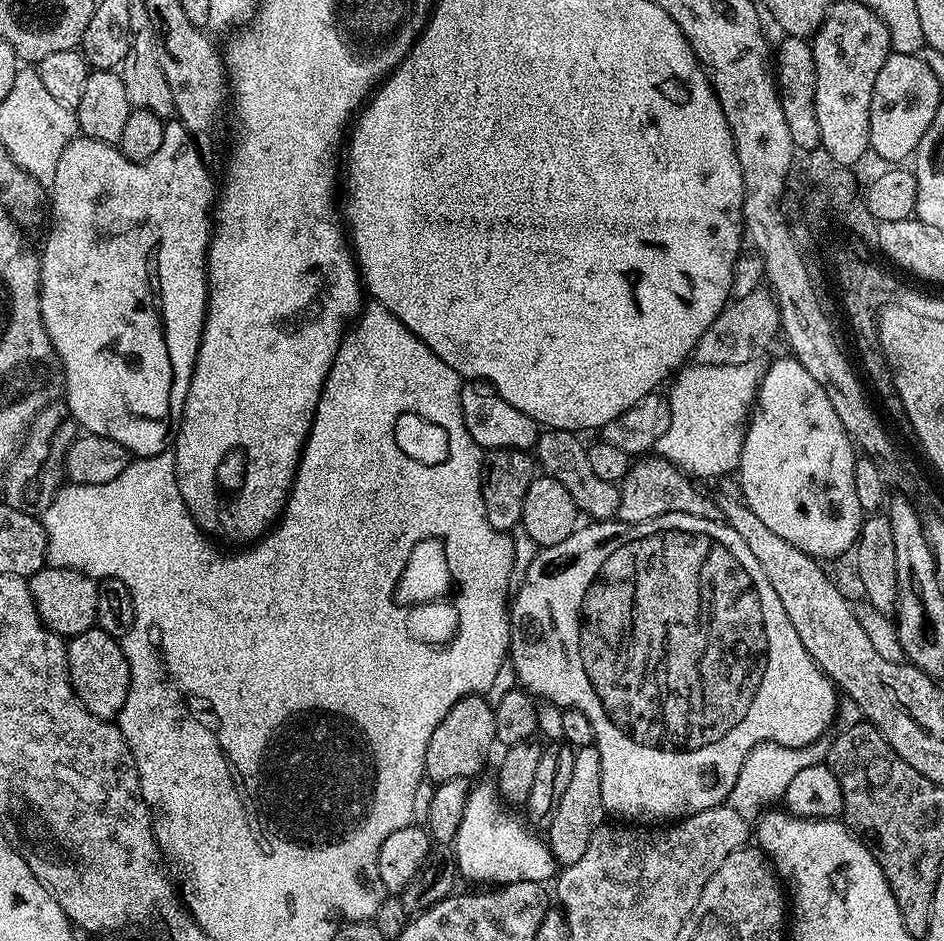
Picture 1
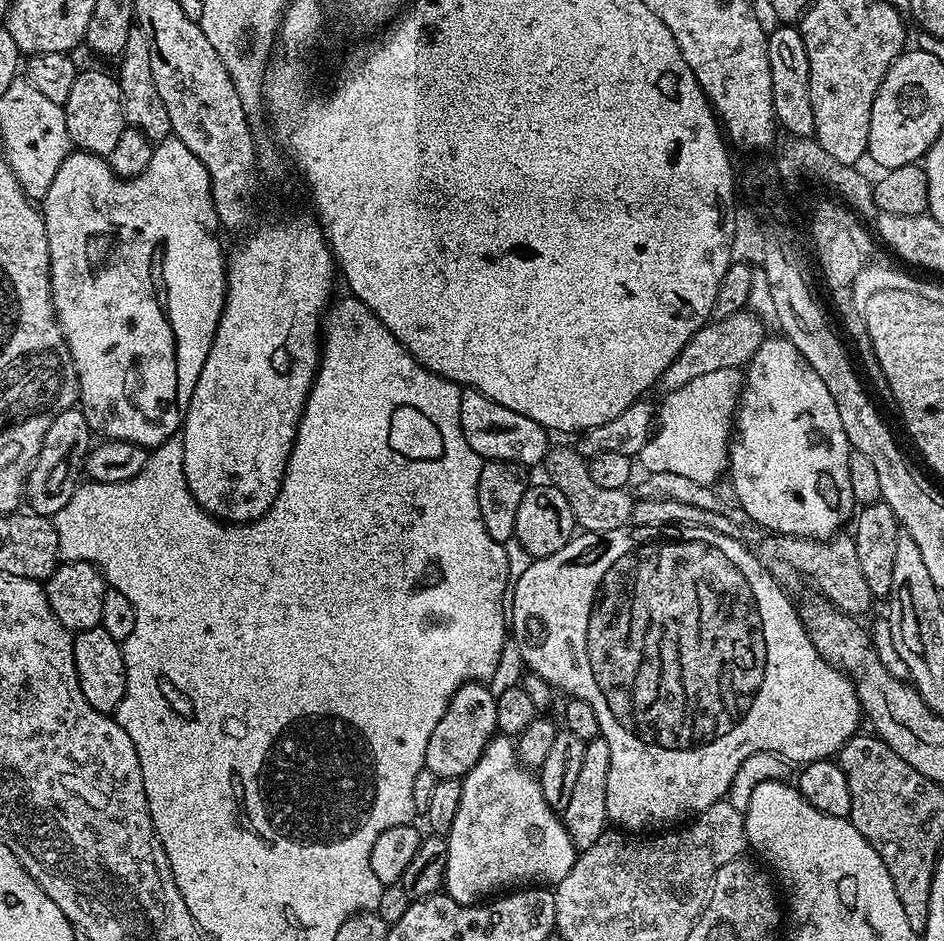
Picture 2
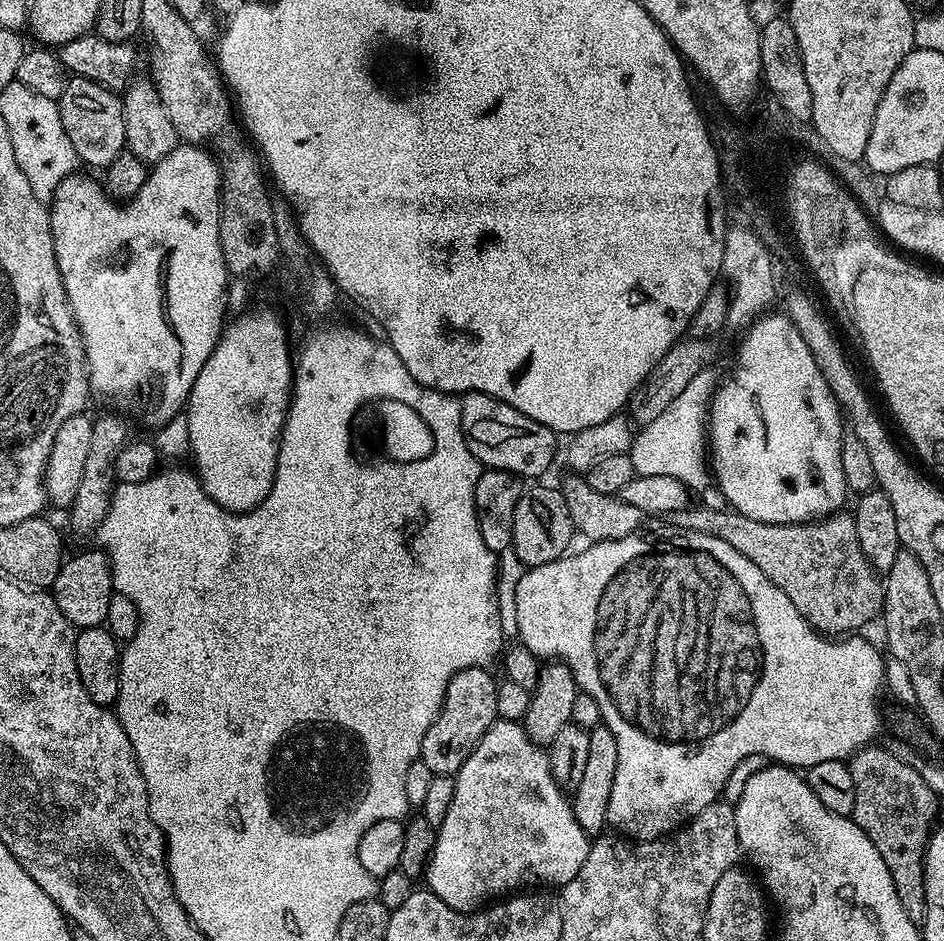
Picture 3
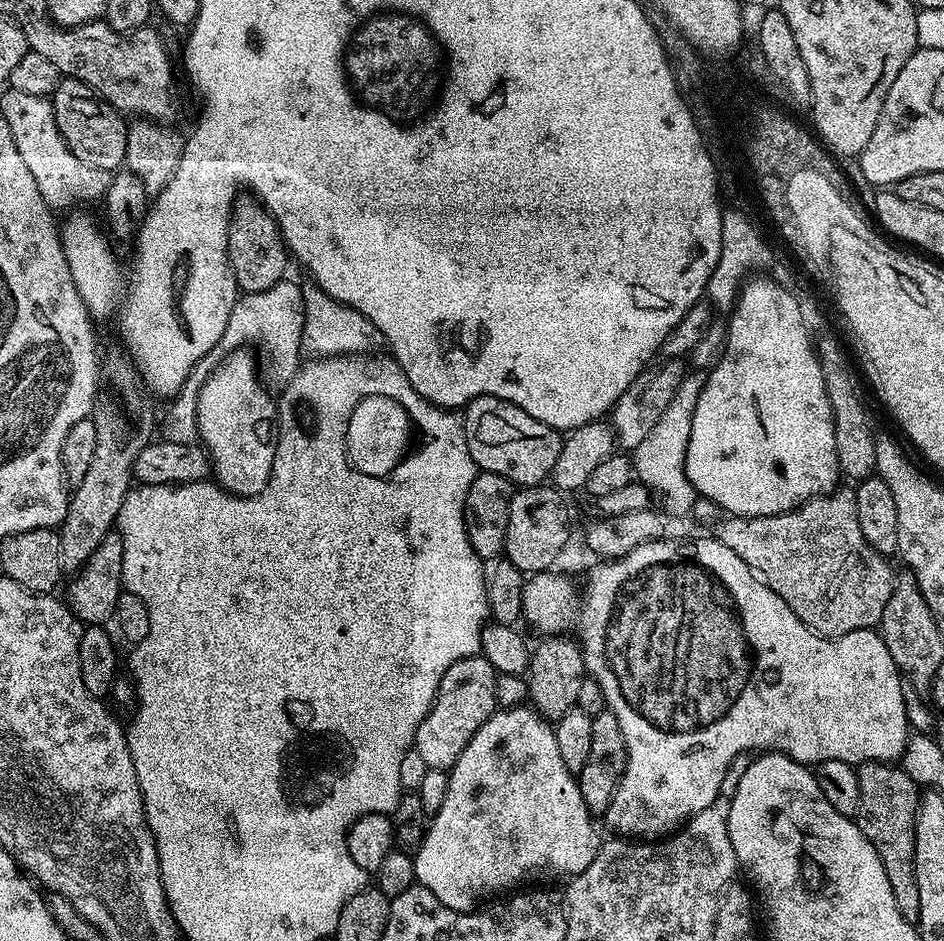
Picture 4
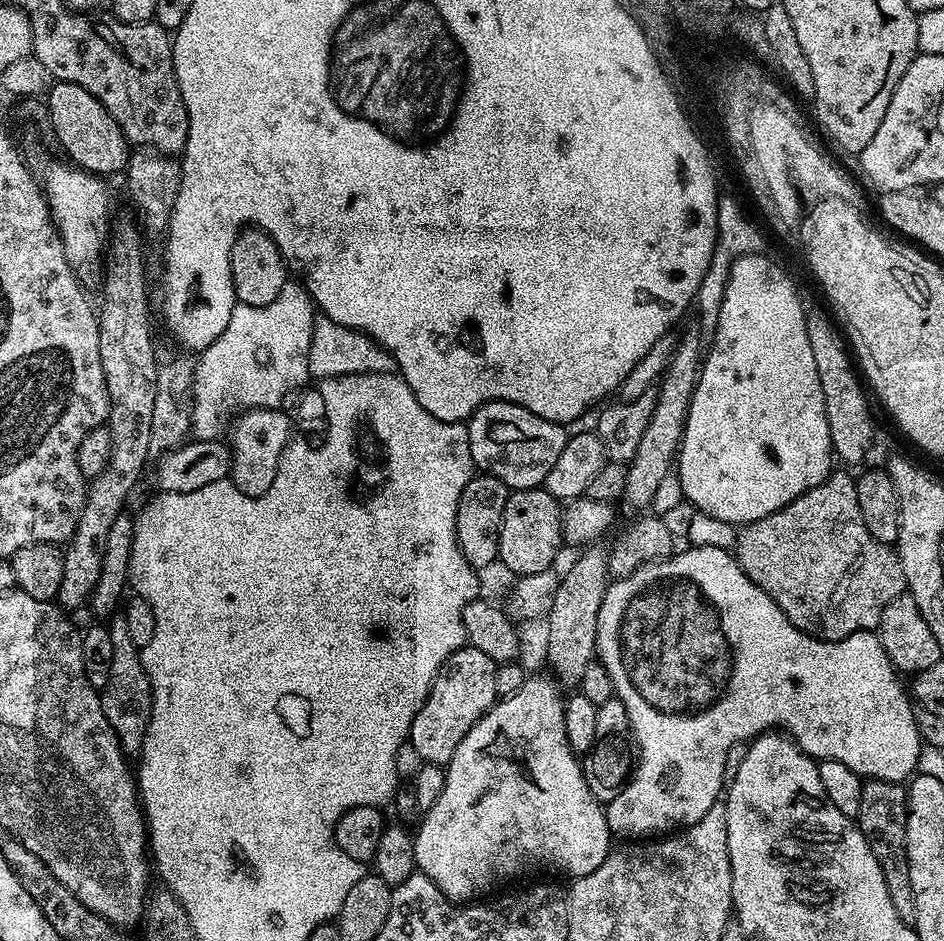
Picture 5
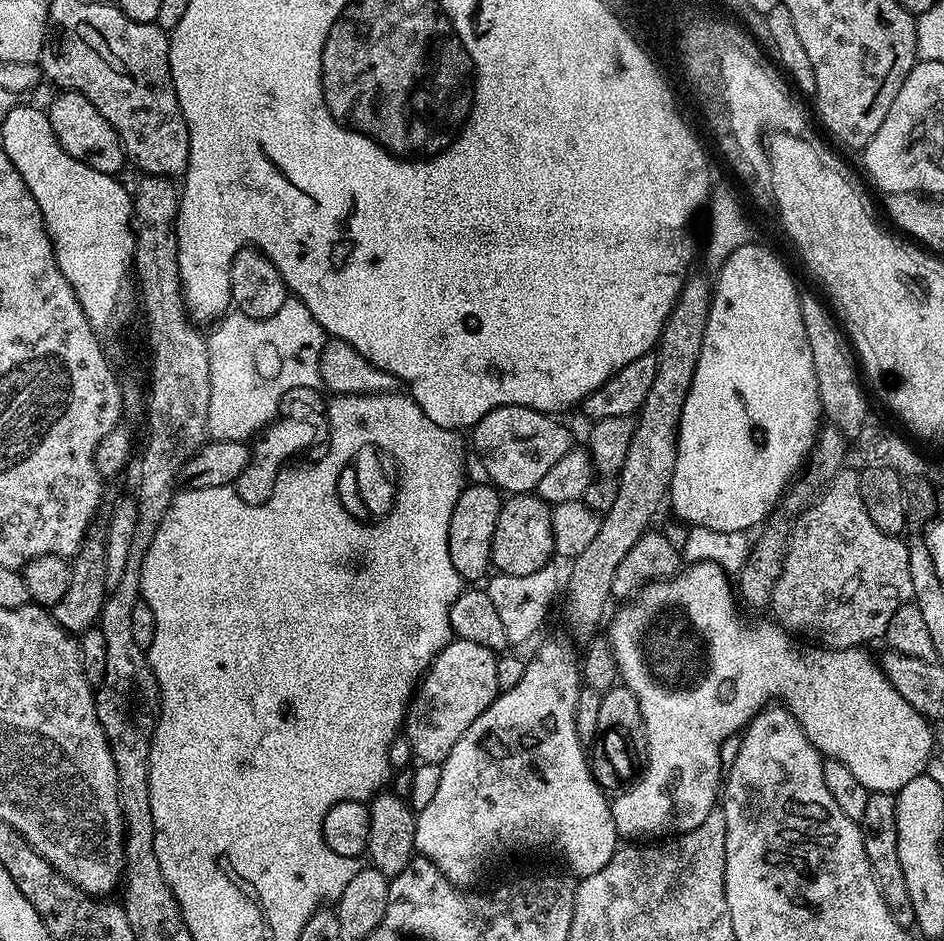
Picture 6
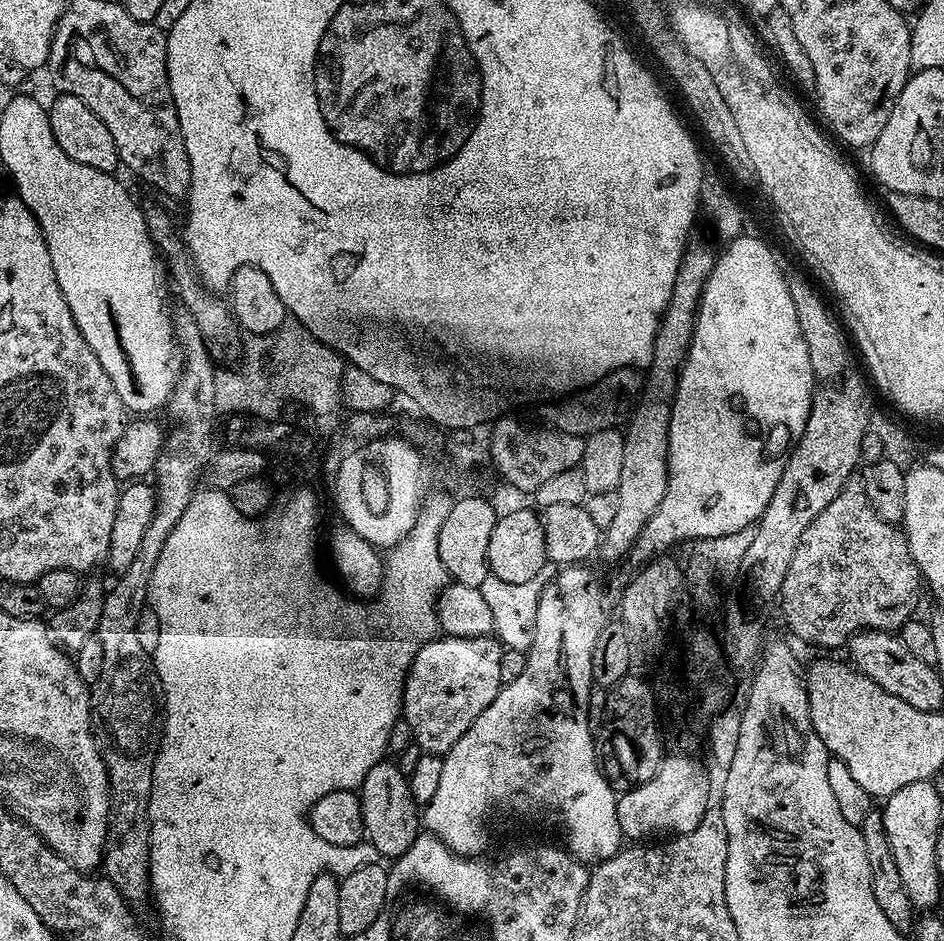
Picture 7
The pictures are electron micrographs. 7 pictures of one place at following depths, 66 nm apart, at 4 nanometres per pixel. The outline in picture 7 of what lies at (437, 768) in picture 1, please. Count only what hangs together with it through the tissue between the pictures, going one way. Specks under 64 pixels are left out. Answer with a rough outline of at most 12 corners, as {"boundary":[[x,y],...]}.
{"boundary":[[441,635],[404,678],[402,719],[445,757],[501,690],[495,635]]}

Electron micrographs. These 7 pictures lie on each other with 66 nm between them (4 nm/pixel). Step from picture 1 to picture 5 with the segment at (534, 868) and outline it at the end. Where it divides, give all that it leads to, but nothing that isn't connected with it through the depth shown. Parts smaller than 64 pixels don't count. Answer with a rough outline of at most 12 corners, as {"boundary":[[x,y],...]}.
{"boundary":[[529,675],[458,742],[415,829],[453,902],[591,874],[608,813]]}

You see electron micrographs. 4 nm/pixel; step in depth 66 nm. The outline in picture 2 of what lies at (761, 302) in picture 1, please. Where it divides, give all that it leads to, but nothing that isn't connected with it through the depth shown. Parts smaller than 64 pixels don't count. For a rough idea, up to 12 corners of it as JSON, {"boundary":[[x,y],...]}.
{"boundary":[[750,310],[711,320],[659,378],[681,389],[711,371],[740,368],[766,338]]}

